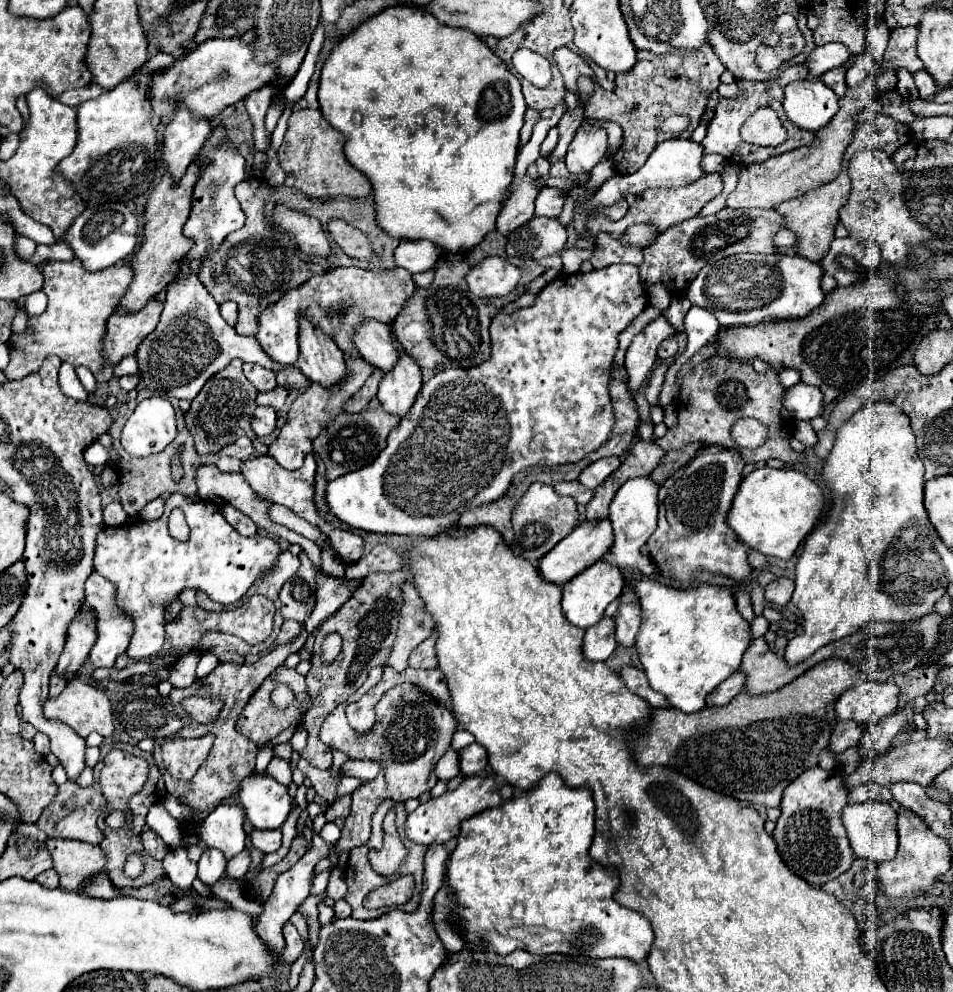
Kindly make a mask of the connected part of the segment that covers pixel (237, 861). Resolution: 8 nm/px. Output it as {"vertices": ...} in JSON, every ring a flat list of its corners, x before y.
{"vertices":[[247,851,231,857,231,861,227,861,227,867,225,867,225,873,227,877,233,877,233,879,243,879,247,869,249,869,249,863,251,863,251,857]]}

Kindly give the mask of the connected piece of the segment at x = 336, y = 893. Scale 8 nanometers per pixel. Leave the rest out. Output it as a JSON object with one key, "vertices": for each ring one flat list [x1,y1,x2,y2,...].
{"vertices":[[337,865,331,871,329,885,327,885,327,895,337,901,337,899,341,899,345,895,345,891,347,891,347,885,345,885,345,877,343,877,343,869]]}

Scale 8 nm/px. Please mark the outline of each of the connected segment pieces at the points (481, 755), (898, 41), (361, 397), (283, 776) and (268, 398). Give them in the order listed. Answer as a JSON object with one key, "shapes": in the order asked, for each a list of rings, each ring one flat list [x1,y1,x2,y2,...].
{"shapes":[[[471,743,461,749,461,771,467,775,479,775,487,767,487,751,479,743]],[[897,27,891,31,889,47,883,55,881,69,883,71,895,71,905,67,907,71,915,73,923,69,923,63,919,61,915,53,915,41,917,41,917,29,915,27]],[[377,369,377,371,365,381,365,385,345,403,343,409,345,409,347,413,361,413,361,411,367,407,367,403,377,395,377,385,379,385,381,377,383,377,383,373]],[[273,757,271,759,271,763,269,763,269,767,267,767,267,773,271,775,271,777,275,777,279,783,283,783,283,785,289,785,293,779,291,779,291,765,289,765,289,761,285,761,285,759,281,759,281,757]],[[275,387,273,391,259,393,259,395,257,395,257,405,271,405,271,407,275,407,275,409,281,409,283,403,285,403,285,397,287,397,287,389]]]}

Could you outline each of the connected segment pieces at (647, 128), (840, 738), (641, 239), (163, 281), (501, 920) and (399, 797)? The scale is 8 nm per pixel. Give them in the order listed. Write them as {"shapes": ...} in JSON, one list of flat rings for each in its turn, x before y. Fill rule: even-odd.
{"shapes":[[[703,45,703,49,685,53,685,51,671,51,663,55,639,51,637,63,627,73,619,73,615,83,615,91,605,91,601,85,595,85,595,93,587,99,585,117,599,117,605,121,615,121,623,129,623,145,615,153,615,171,619,175,635,173,641,165,645,165,647,157,655,151,655,147,661,141,667,141,671,135,661,133,657,125,661,125,671,115,689,115,691,125,681,135,691,135,695,127,701,123,701,115,705,111,707,99,701,95,703,89,709,93,717,91,719,77,725,71,719,57,711,51,709,45]],[[843,721,843,723,835,725,831,741,829,741,835,755,849,749,849,747,859,745,859,739,861,739,863,731,865,731,865,725,859,725,857,721]],[[631,225,623,237,621,243,643,243,643,247,649,247,659,237,659,229,655,225]],[[199,163,189,165,187,173,181,177,179,183,173,183,169,175,161,179,161,183,153,189,149,195,149,201,145,205,145,225,143,225,143,241,139,243,137,251,133,253,131,259,131,269,133,269,133,281,123,295,123,301,115,307,117,313,133,313,143,307,149,299,153,299,159,291,167,287,167,283,175,277,175,269,179,259,191,249,191,241,181,233,183,225,189,217,191,211,191,193,195,187,195,181,199,177]],[[549,773,535,787,531,787,529,791,523,791,523,793,511,797,509,801,505,801,503,805,481,811,481,813,473,815,473,817,469,817,461,823,461,833,457,837,457,847,451,853,449,863,447,863,447,879,449,879,451,887,455,889,459,903,463,905,463,907,459,907,459,913,463,917,463,925,459,929,465,933,465,939,467,939,469,945,487,943,491,949,495,949,501,955,509,955,515,949,529,949,529,953,535,953,535,955,549,955,549,953,583,955,585,953,593,959,623,957,623,959,631,959,635,963,643,963,647,959,647,953,649,953,651,943,655,939,649,921,643,915,639,915,635,911,629,911,629,909,625,909,625,907,621,907,619,903,613,901,613,893,617,893,617,889,619,889,617,871,613,867,603,867,589,857,589,847,591,847,593,833,595,833,595,817,593,815,595,815,595,803,593,803,591,789,585,789,585,787,571,789,563,783,563,779,557,773],[547,933,557,933,557,937,561,937,561,939,557,939,557,937,551,939,551,937,547,937]],[[377,667,369,671,369,675,359,687,349,701,341,703,335,711,331,711,321,725,321,741,327,743,331,749,339,749,341,753,349,755,351,759,371,759,379,763,379,775,373,781,365,781,361,787,357,787,351,793,353,805,351,813,345,819,343,825,343,835,339,843,335,845,337,851,347,849,351,851,353,847,365,845,369,841,369,831,371,831,371,815,377,809,377,805,391,797,397,802,407,801,413,797,419,797,425,791,431,791,437,783,435,777,435,765,443,757,443,753,451,745,451,737,457,731,457,721,453,713,437,703,425,689,417,689,417,685,403,683,393,689,389,689,381,701,377,703,377,721,371,729,371,733,355,733,351,725,347,723,345,717,345,707,357,699,361,699,369,689,372,689,380,680,383,674,383,668]]]}

